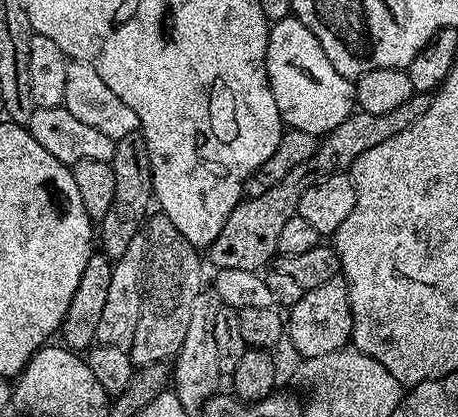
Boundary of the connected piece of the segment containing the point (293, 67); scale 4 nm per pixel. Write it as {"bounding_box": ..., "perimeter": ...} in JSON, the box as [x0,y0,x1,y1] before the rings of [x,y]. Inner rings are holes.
{"bounding_box":[266,16,355,136],"perimeter":[[[293,16],[273,23],[266,49],[266,78],[283,123],[289,129],[324,136],[355,113],[354,82],[332,68],[320,40]]]}

